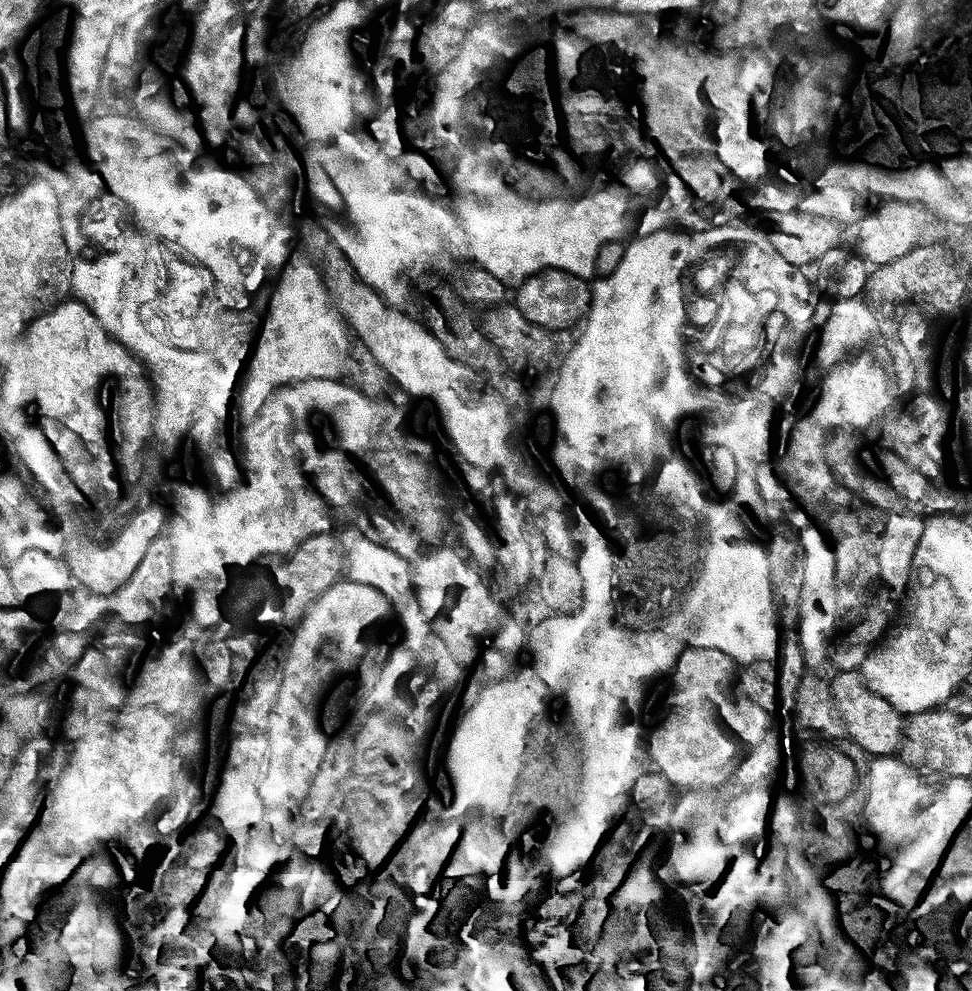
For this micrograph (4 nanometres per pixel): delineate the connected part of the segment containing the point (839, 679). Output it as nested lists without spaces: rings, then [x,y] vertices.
[[[840,670],[835,673],[836,677],[831,677],[832,693],[834,702],[838,702],[838,714],[842,714],[844,731],[847,739],[852,739],[864,752],[869,752],[869,757],[896,756],[900,751],[900,745],[904,743],[905,717],[886,698],[882,698],[864,681],[863,676],[856,670]]]

